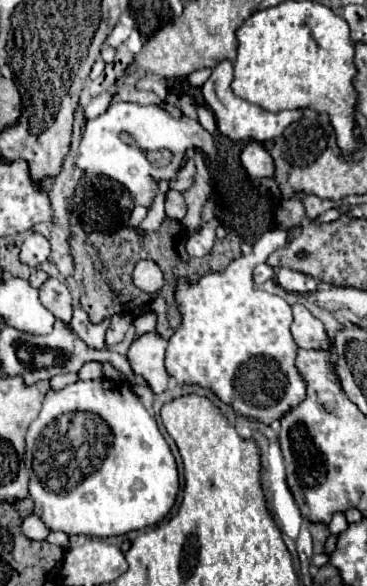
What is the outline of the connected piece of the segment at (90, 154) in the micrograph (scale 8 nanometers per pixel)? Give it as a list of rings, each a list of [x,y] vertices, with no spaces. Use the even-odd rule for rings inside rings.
[[[117,102],[111,104],[99,118],[85,122],[85,134],[79,144],[79,156],[75,158],[75,166],[83,176],[107,176],[113,182],[119,182],[125,186],[125,190],[131,194],[131,200],[135,206],[153,206],[153,200],[161,192],[161,182],[171,182],[175,174],[181,168],[183,162],[183,142],[191,148],[215,148],[213,136],[201,128],[199,122],[191,118],[175,120],[169,116],[161,106],[139,106],[133,102]],[[121,132],[129,132],[137,138],[137,146],[145,150],[161,150],[167,148],[175,154],[173,162],[167,168],[153,168],[145,156],[139,156],[139,150],[123,144],[119,140]]]

